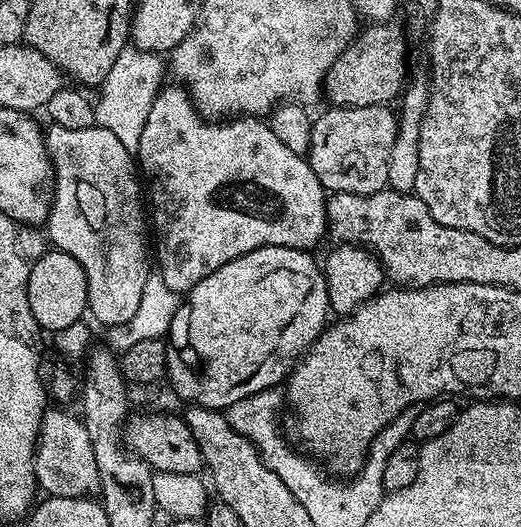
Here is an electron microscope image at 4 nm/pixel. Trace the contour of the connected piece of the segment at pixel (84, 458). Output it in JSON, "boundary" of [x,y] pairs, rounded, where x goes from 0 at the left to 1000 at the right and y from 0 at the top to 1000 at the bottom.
{"boundary":[[[94,776],[86,780],[77,808],[77,827],[69,833],[69,873],[65,898],[71,926],[92,943],[150,943],[152,947],[190,934],[192,899],[188,875],[180,875],[180,844],[173,837],[173,822],[165,822],[165,806],[152,786],[136,787],[131,776]]]}

